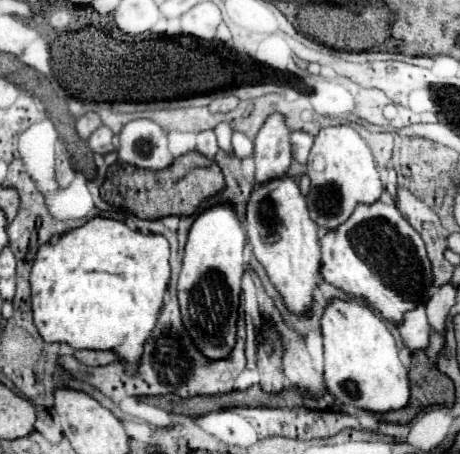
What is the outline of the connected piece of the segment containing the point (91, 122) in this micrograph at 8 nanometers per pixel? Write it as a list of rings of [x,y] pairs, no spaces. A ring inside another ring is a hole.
[[[86,113],[76,121],[76,131],[78,131],[80,139],[86,141],[90,137],[90,133],[94,133],[94,129],[98,129],[100,125],[102,125],[102,121],[96,113]]]

